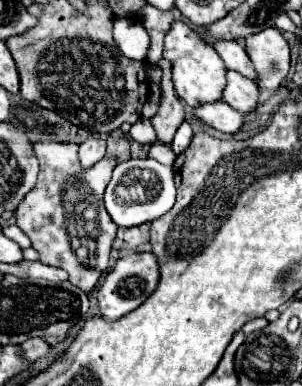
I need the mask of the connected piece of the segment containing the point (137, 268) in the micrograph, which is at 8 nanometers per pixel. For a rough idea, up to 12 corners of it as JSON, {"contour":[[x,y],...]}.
{"contour":[[148,254],[120,258],[98,290],[104,320],[136,310],[158,286]]}

